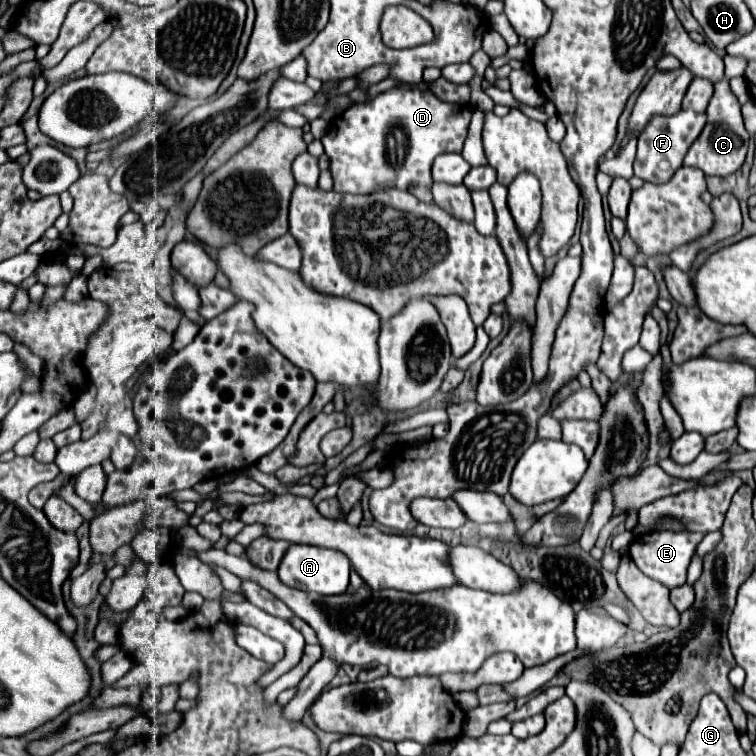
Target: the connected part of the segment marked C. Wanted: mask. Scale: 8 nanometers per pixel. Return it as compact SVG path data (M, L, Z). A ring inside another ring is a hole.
M722 79L714 85L714 97L706 109L706 115L708 115L708 123L706 123L704 131L700 133L700 137L692 143L692 147L684 159L684 165L698 167L706 175L718 175L718 177L732 175L734 171L738 171L742 167L742 163L746 159L750 133L746 131L744 123L742 123L740 103L728 85L728 79Z

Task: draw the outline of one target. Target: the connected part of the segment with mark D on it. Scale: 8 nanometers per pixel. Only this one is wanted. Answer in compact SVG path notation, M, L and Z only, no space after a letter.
M390 89L378 93L366 105L352 105L321 138L324 151L330 159L330 171L334 177L334 189L342 193L376 193L380 189L400 189L408 191L420 201L432 201L432 175L430 167L434 157L442 153L460 153L464 139L468 135L468 125L472 117L472 107L462 103L446 103L438 99L432 91L422 89Z

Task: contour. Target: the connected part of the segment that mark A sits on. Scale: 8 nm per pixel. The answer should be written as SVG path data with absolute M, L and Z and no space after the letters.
M290 545L284 553L278 577L296 589L308 589L316 591L320 595L340 595L348 589L348 577L350 577L350 561L340 551L330 551L324 547L312 547L312 545Z

